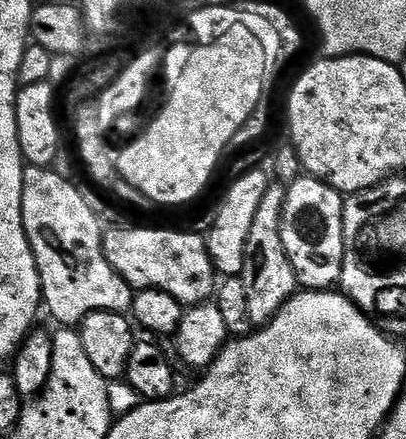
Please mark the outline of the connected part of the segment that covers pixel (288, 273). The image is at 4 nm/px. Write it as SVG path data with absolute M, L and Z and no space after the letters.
M271 185L256 209L256 218L252 221L252 233L248 233L246 260L240 278L244 281L244 290L248 296L248 317L255 328L261 329L276 318L280 308L299 290L298 278L288 261L288 253L282 240L282 206L286 200L286 187Z

